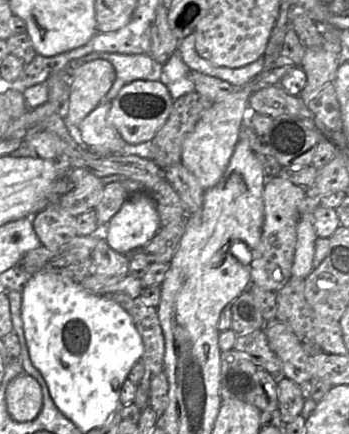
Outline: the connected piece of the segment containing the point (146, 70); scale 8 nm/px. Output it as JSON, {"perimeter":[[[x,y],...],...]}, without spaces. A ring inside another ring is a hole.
{"perimeter":[[[92,52],[82,58],[83,64],[93,60],[103,59],[112,64],[116,77],[114,83],[101,100],[102,104],[110,103],[119,91],[127,84],[135,80],[152,80],[154,59],[151,54],[120,54],[107,52]]]}

